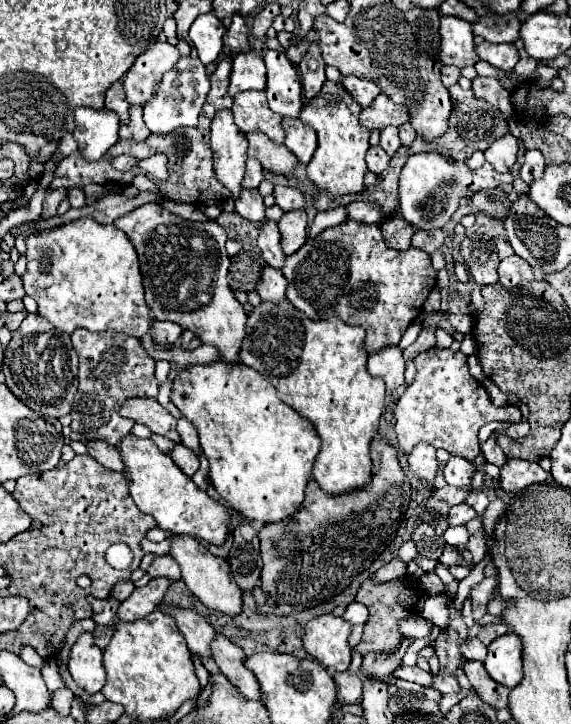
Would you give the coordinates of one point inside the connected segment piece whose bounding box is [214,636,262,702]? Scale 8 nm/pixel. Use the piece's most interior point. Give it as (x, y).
(230, 658)

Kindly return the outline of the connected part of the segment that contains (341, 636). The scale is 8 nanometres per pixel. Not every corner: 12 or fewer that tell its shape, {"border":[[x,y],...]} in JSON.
{"border":[[332,614],[304,628],[304,650],[326,668],[348,670],[352,626]]}

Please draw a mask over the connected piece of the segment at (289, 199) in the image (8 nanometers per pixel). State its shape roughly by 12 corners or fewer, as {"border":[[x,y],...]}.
{"border":[[276,186],[276,204],[288,210],[304,208],[304,194],[292,186]]}

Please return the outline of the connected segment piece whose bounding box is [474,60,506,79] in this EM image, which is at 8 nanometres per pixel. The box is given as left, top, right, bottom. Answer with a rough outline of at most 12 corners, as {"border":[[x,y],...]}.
{"border":[[479,60],[474,67],[478,76],[502,78],[503,70]]}

